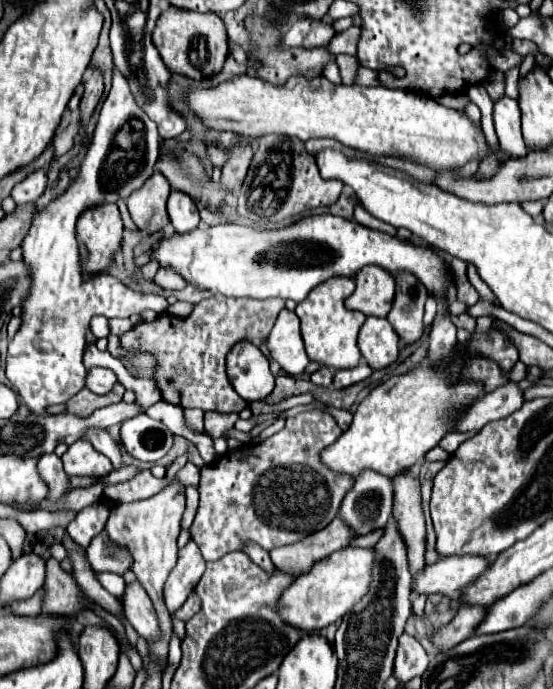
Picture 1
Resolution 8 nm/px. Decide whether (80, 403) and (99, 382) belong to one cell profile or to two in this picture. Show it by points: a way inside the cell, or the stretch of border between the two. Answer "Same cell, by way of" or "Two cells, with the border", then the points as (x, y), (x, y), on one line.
Two cells, with the border (85, 388), (90, 389), (90, 391), (96, 393), (96, 395), (107, 395), (119, 382)

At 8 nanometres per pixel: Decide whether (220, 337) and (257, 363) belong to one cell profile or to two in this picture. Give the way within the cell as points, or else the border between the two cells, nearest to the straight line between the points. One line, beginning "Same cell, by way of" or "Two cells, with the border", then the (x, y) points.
Two cells, with the border (249, 404), (232, 387), (228, 379), (225, 362), (227, 354), (232, 350), (232, 347), (244, 339), (252, 342), (255, 346), (259, 346)

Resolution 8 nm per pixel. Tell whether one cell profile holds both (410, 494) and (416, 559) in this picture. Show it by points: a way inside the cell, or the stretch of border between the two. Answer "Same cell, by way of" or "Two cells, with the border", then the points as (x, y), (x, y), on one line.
Same cell, by way of (409, 526)

